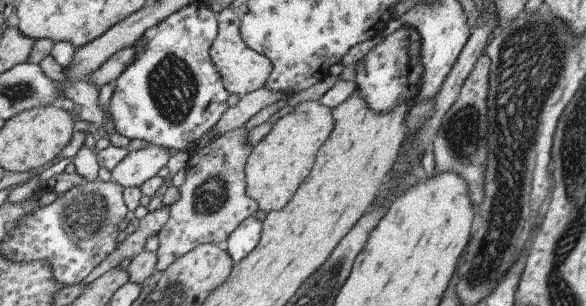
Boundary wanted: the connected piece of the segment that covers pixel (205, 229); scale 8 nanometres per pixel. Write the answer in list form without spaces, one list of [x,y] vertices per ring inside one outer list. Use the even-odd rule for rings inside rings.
[[[240,128],[221,134],[190,156],[186,179],[180,186],[180,199],[167,207],[168,221],[156,235],[159,246],[155,251],[155,269],[158,271],[163,272],[181,255],[195,247],[224,243],[240,223],[259,210],[258,204],[246,191],[245,165],[254,149],[247,143],[247,133]]]

